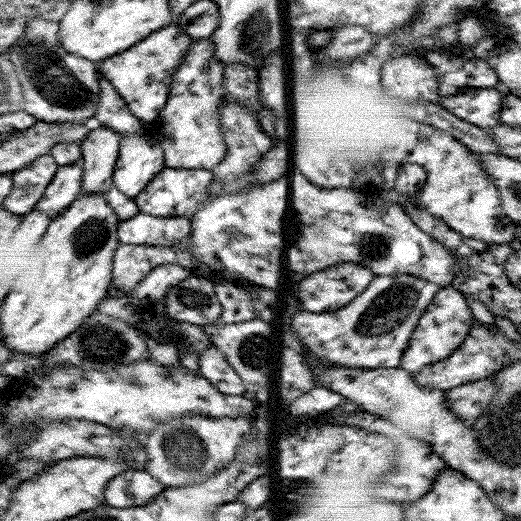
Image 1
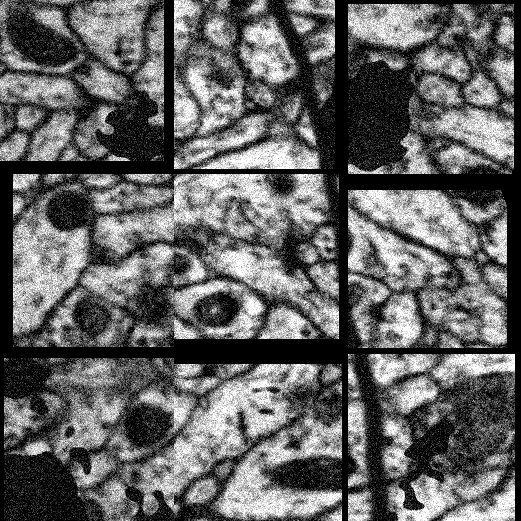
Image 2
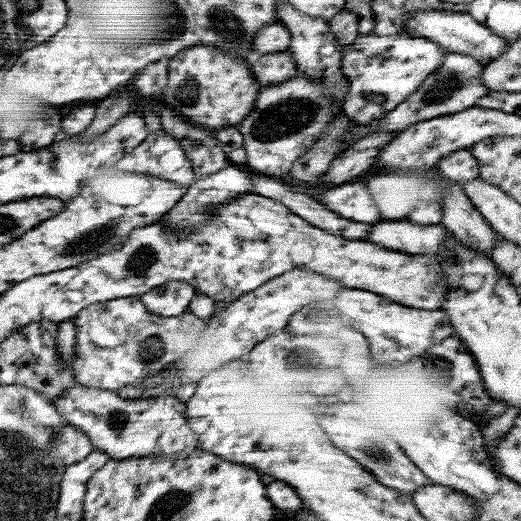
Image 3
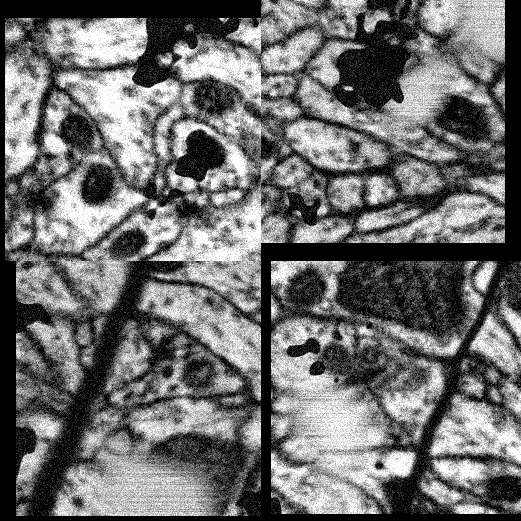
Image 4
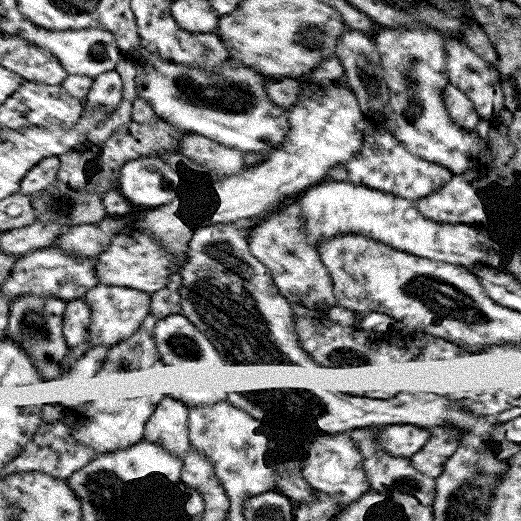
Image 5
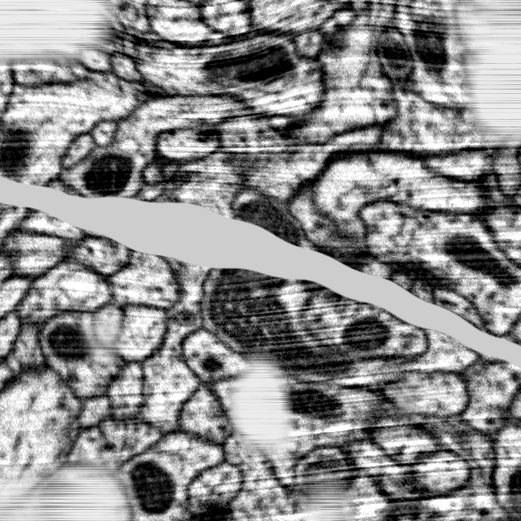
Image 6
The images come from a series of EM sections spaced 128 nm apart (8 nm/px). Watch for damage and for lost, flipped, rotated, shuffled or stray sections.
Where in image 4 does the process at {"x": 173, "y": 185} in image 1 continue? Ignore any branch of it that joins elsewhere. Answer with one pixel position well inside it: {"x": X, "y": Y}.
{"x": 381, "y": 190}

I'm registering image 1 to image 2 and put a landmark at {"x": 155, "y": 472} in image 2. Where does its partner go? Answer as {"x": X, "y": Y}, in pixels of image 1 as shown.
{"x": 192, "y": 499}

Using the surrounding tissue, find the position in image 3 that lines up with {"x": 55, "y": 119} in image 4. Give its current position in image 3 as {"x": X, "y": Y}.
{"x": 464, "y": 364}

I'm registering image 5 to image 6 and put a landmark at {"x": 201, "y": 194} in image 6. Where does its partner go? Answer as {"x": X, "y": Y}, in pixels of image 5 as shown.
{"x": 158, "y": 236}

